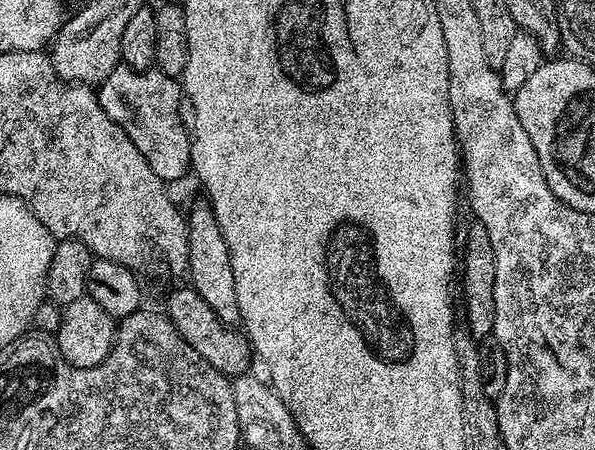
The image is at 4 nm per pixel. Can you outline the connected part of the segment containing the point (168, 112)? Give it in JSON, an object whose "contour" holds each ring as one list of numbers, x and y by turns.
{"contour":[[120,65,113,69,113,73,109,73,109,77,105,77,103,83,98,84,97,94,101,109,109,113,109,117,117,126,125,129,129,141,137,145,141,157,149,161,149,169,153,169,157,177,161,177,164,181,172,181,171,179,179,179,191,171,191,135,188,124,187,127,183,124,185,96,180,80,176,76,166,75,164,71,158,69,134,71,131,67]]}

